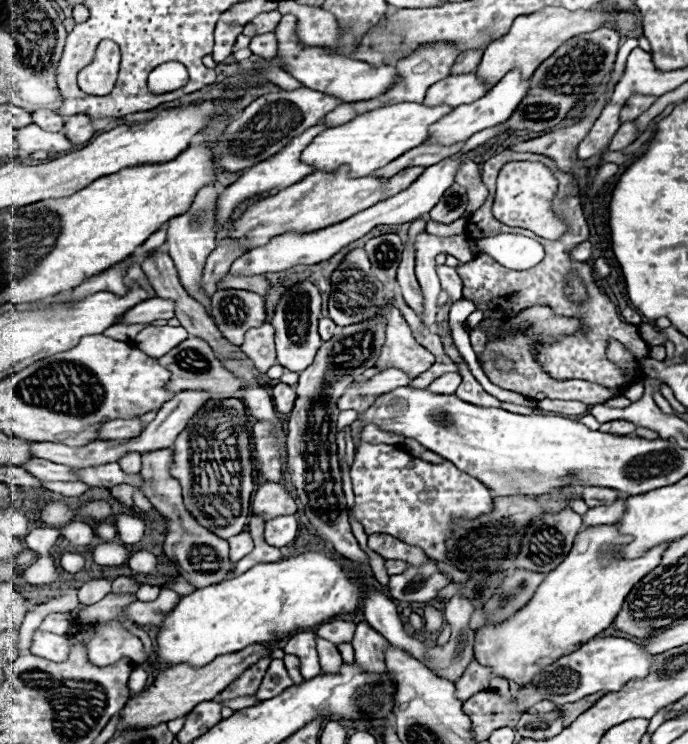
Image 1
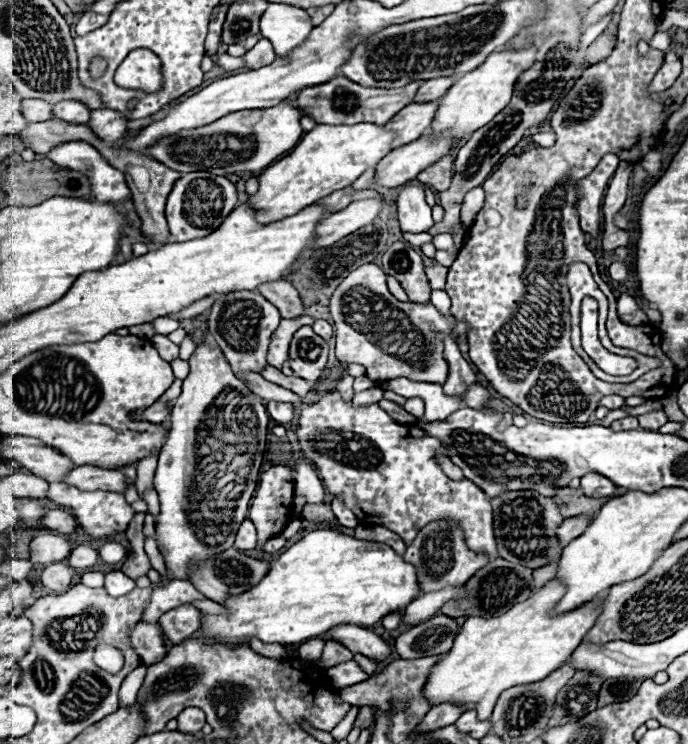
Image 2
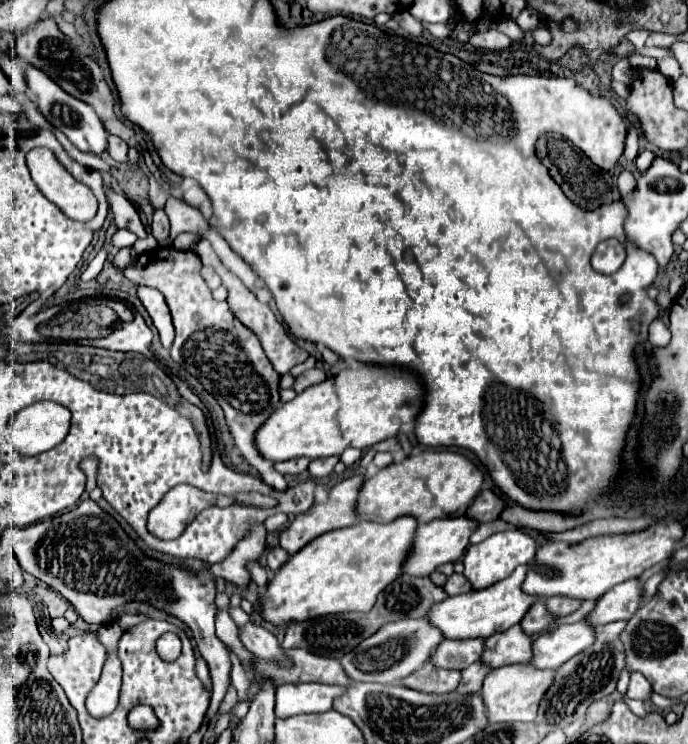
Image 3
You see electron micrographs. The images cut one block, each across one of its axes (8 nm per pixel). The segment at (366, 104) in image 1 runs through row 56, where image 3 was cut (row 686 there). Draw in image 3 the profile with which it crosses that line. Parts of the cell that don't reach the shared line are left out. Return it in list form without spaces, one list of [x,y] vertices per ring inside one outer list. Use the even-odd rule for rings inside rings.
[[[424,664],[420,670],[400,680],[400,684],[426,694],[446,694],[456,688],[458,680],[460,672],[448,672],[444,668],[432,668],[432,664]]]

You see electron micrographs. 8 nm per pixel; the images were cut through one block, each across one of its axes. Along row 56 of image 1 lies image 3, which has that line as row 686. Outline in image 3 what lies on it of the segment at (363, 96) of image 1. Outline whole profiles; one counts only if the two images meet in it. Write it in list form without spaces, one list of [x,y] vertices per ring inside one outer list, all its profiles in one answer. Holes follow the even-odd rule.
[[[282,684],[276,688],[276,716],[288,718],[296,714],[328,712],[332,702],[346,692],[346,686],[330,684]]]

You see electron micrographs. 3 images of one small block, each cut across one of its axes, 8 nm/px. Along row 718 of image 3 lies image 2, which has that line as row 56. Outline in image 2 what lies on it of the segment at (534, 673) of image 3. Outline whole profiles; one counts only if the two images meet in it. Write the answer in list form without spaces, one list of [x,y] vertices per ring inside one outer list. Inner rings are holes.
[[[524,48],[520,52],[514,52],[514,50],[492,52],[484,64],[464,74],[442,96],[442,104],[436,110],[436,116],[432,120],[432,132],[448,132],[448,136],[468,138],[476,128],[482,128],[484,124],[488,124],[510,102],[518,76],[532,66],[534,56],[536,56],[534,48]]]

